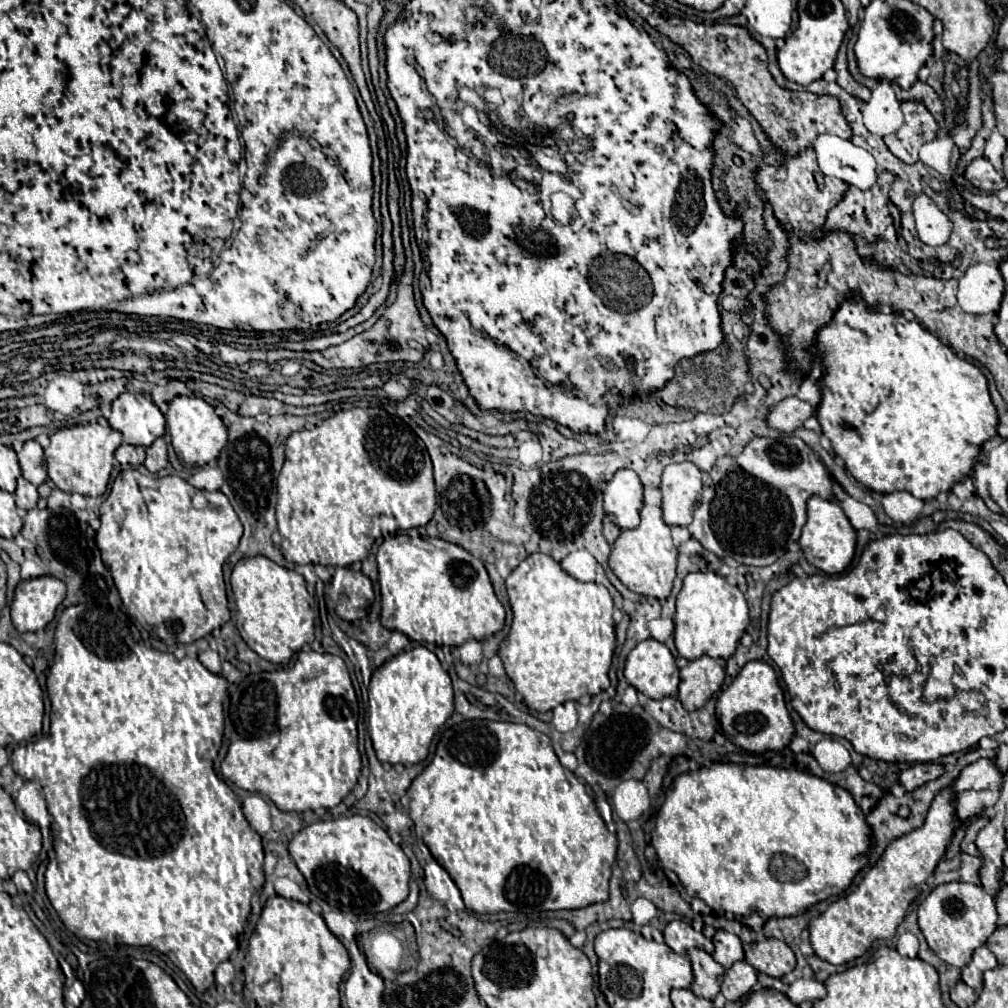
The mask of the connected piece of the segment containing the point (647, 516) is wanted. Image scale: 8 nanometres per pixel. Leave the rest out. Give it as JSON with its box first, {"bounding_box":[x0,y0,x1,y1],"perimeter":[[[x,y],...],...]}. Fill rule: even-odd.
{"bounding_box":[610,505,678,601],"perimeter":[[[644,505],[640,511],[640,525],[632,531],[622,531],[620,537],[614,543],[612,555],[610,555],[610,567],[614,575],[634,593],[656,597],[658,601],[666,601],[666,597],[672,591],[672,581],[676,577],[676,559],[678,549],[672,543],[670,527],[662,521],[660,507]]]}

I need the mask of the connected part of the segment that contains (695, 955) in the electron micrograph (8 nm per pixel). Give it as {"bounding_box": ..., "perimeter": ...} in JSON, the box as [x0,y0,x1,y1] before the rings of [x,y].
{"bounding_box":[688,949,724,999],"perimeter":[[[690,949],[688,951],[692,969],[694,969],[694,981],[690,985],[690,989],[704,997],[704,999],[714,999],[720,991],[720,983],[724,979],[724,967],[718,965],[710,953],[702,951],[702,949]]]}

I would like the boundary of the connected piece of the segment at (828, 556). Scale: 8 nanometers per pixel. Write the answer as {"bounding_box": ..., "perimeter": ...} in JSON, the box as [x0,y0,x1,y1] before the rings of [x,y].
{"bounding_box":[798,497,856,575],"perimeter":[[[810,497],[808,499],[808,521],[802,529],[802,537],[798,543],[800,543],[808,563],[812,563],[814,567],[822,569],[828,575],[838,575],[838,573],[846,571],[846,567],[854,559],[856,529],[852,529],[848,517],[844,515],[844,511],[840,509],[838,503],[826,501],[820,497]]]}

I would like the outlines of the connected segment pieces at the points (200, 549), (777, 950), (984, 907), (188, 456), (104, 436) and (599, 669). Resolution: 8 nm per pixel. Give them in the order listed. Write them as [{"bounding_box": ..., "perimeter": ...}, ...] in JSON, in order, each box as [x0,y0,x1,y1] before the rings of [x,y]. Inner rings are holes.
[{"bounding_box":[96,469,242,645],"perimeter":[[[126,469],[114,479],[110,495],[100,507],[100,521],[102,527],[96,533],[96,545],[102,553],[102,561],[112,573],[124,607],[150,635],[186,645],[228,623],[230,611],[222,565],[238,547],[242,523],[224,493],[200,491],[175,475],[153,477],[136,469]],[[198,493],[206,499],[204,507],[194,505]]]},{"bounding_box":[746,939,796,977],"perimeter":[[[764,939],[760,943],[752,943],[752,947],[748,949],[746,947],[746,961],[758,971],[758,973],[764,973],[764,975],[770,975],[770,977],[782,977],[786,973],[790,973],[794,967],[796,967],[796,957],[794,957],[794,951],[780,939]]]},{"bounding_box":[918,883,998,967],"perimeter":[[[944,883],[938,885],[918,909],[918,925],[930,945],[930,949],[948,965],[964,967],[976,947],[984,945],[994,933],[998,913],[994,907],[994,897],[986,893],[980,885],[972,883]]]},{"bounding_box":[166,395,228,467],"perimeter":[[[194,395],[192,397],[176,397],[170,403],[170,409],[166,413],[166,423],[168,423],[168,431],[172,437],[172,447],[174,447],[176,455],[190,467],[204,467],[210,461],[218,459],[220,451],[224,449],[224,445],[228,441],[226,425],[214,413],[214,407]]]},{"bounding_box":[44,423,122,495],"perimeter":[[[98,423],[88,425],[74,425],[64,427],[50,437],[50,445],[44,449],[48,475],[54,485],[66,493],[80,493],[80,495],[102,495],[108,489],[114,451],[122,443],[122,433],[114,431],[112,427],[102,427]]]},{"bounding_box":[498,553,616,713],"perimeter":[[[532,553],[532,555],[528,555],[528,557],[510,573],[510,577],[506,579],[506,589],[508,589],[508,597],[510,597],[514,621],[512,621],[512,627],[510,627],[508,637],[500,643],[498,655],[500,655],[502,663],[504,663],[506,675],[508,675],[510,681],[514,683],[516,691],[524,697],[524,701],[528,703],[528,707],[532,707],[532,709],[544,713],[544,711],[554,709],[554,707],[560,705],[560,703],[578,701],[582,695],[598,695],[602,689],[608,689],[608,685],[610,685],[610,681],[608,681],[608,671],[610,671],[610,663],[612,663],[612,653],[614,653],[616,635],[614,635],[614,619],[612,619],[614,601],[612,601],[610,591],[608,591],[604,585],[600,585],[600,583],[582,583],[582,581],[570,577],[570,575],[560,567],[560,563],[556,563],[550,555],[546,555],[546,553]]]}]

